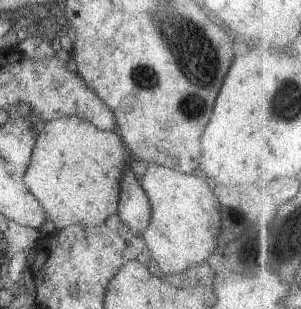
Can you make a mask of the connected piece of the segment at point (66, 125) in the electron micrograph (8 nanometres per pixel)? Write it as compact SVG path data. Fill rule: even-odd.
M63 116L39 124L30 162L22 175L22 183L44 209L45 221L52 223L57 230L68 225L82 227L101 225L107 217L117 213L118 193L120 193L118 183L126 169L126 161L130 160L131 156L125 150L116 131L100 130L78 117Z

